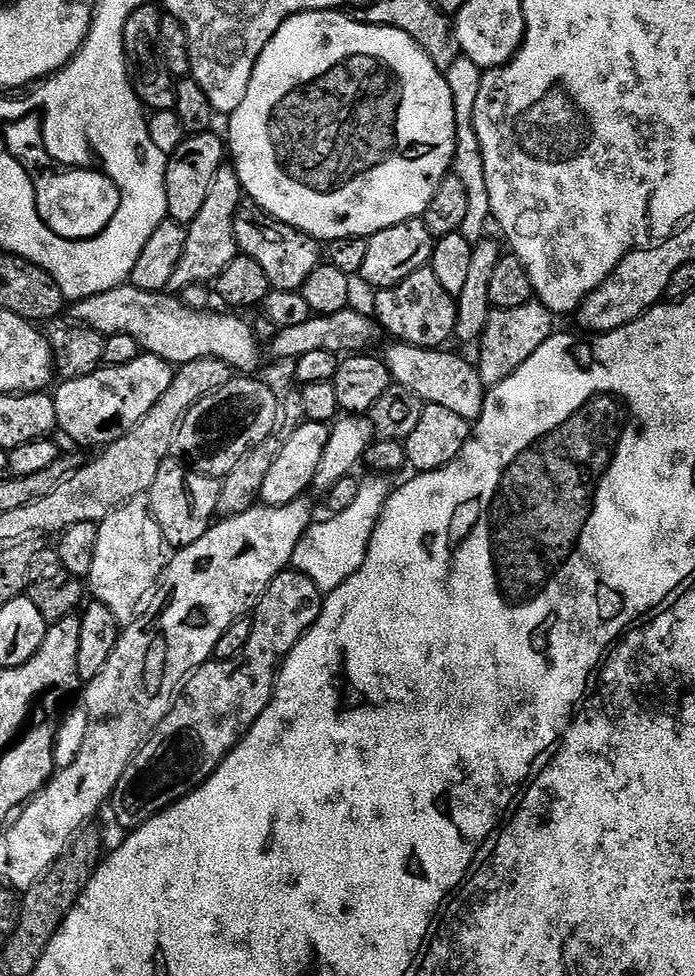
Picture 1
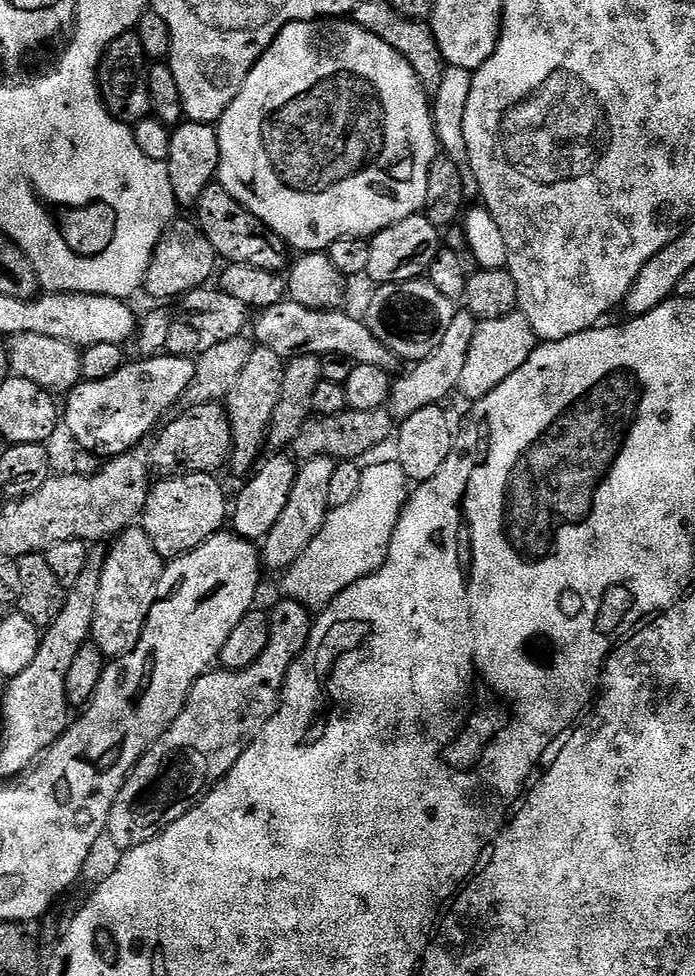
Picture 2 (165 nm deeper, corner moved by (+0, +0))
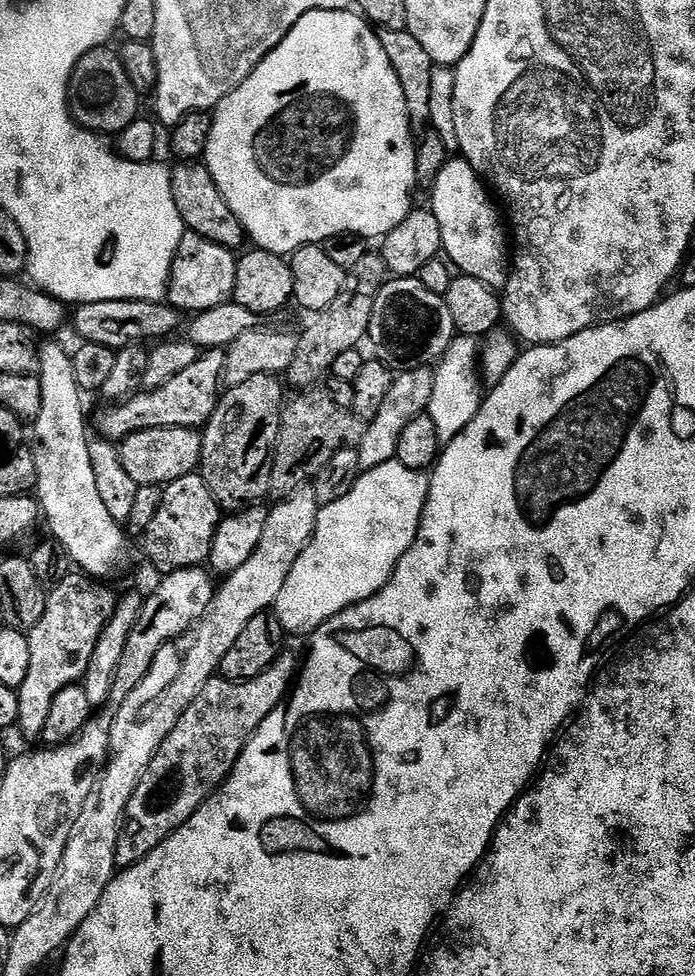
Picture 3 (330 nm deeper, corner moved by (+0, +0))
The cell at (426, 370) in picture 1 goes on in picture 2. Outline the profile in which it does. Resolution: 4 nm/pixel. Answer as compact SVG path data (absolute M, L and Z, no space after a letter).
M285 298L274 306L259 309L255 313L250 332L257 345L274 350L274 353L280 355L285 362L293 360L296 356L323 358L330 354L342 354L350 358L353 365L378 366L389 373L398 364L396 355L386 350L386 346L382 346L378 338L374 338L367 323L363 319L355 320L354 317L347 316L344 310L310 310L306 306L298 306L298 302Z

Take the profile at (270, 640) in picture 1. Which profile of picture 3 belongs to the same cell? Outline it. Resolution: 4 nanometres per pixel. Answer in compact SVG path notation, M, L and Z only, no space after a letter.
M284 654L277 655L276 660L258 678L234 681L223 678L214 678L194 698L194 702L178 718L178 722L162 746L156 752L156 757L148 764L147 770L142 774L134 794L124 811L120 837L116 843L117 869L123 870L134 866L150 850L154 850L172 832L178 831L183 824L190 819L208 801L208 797L228 779L232 767L238 762L238 758L244 753L244 747L248 740L262 726L262 722L275 708L281 707L289 695L294 684L294 677L298 672L298 664Z

